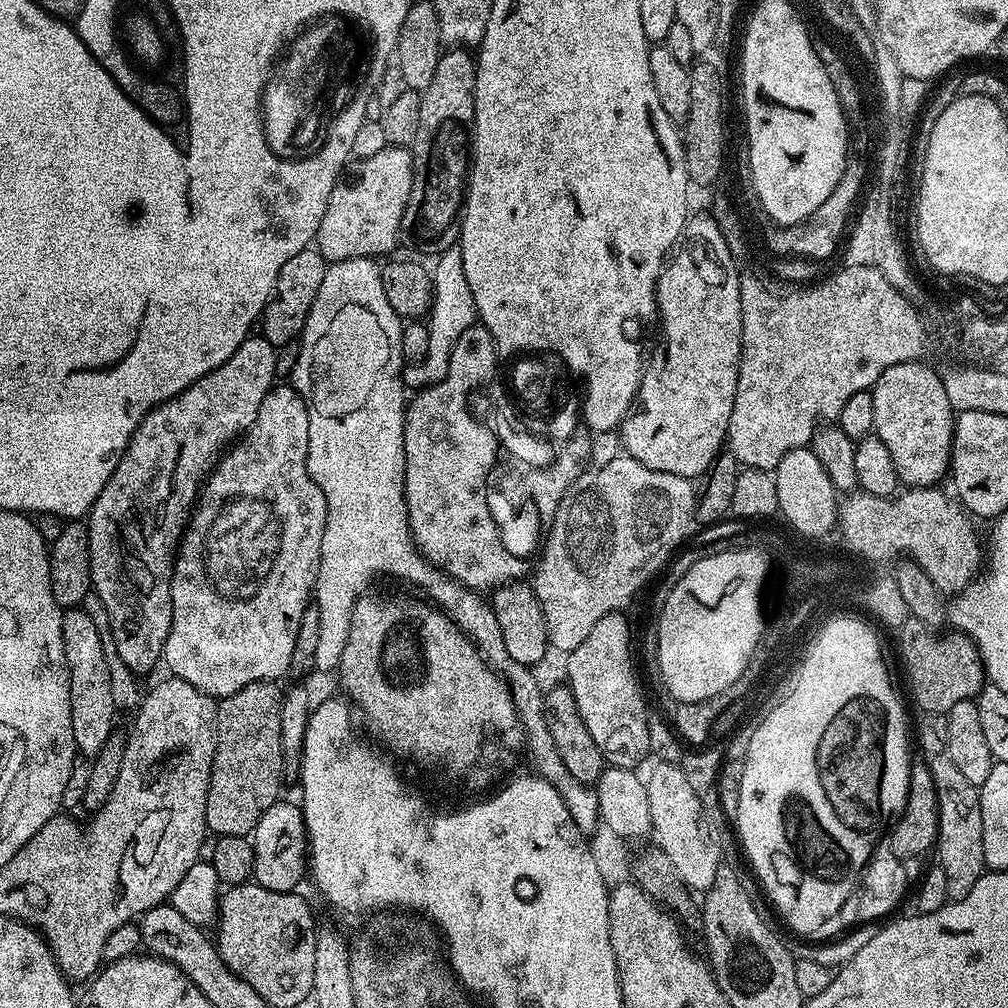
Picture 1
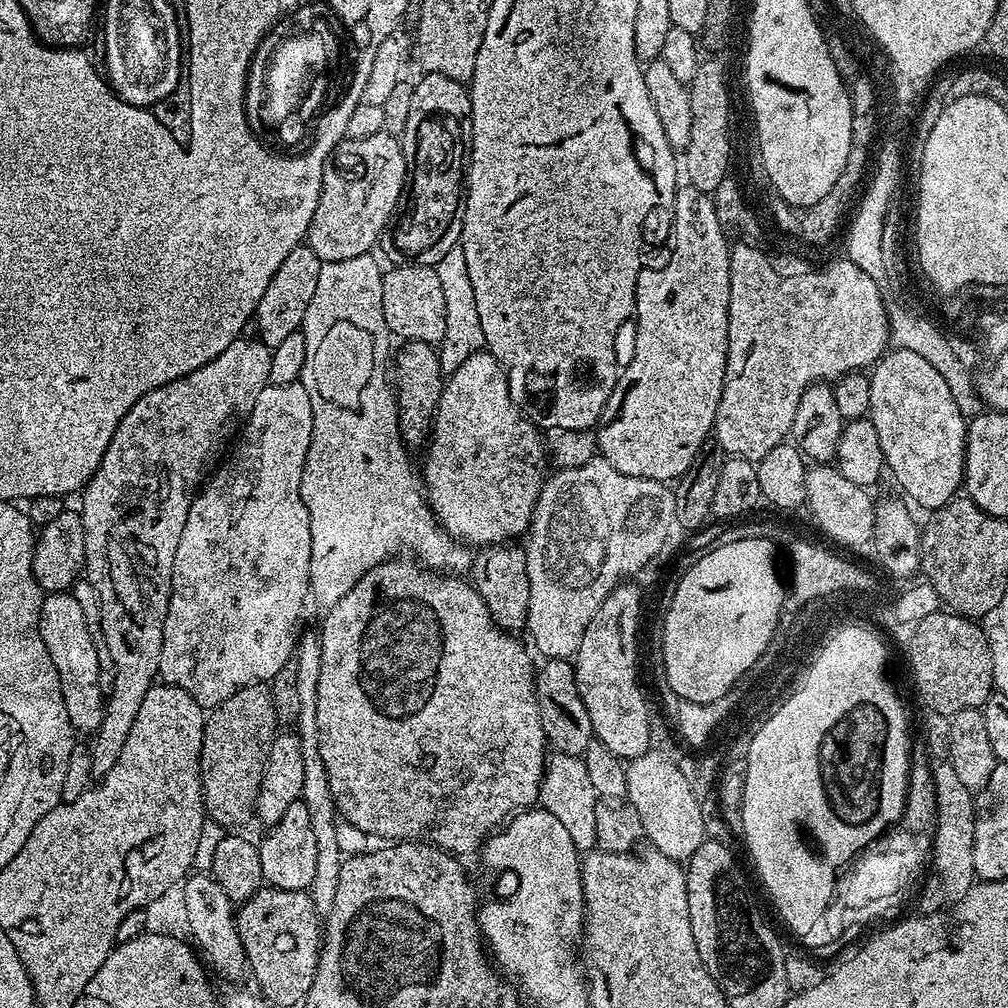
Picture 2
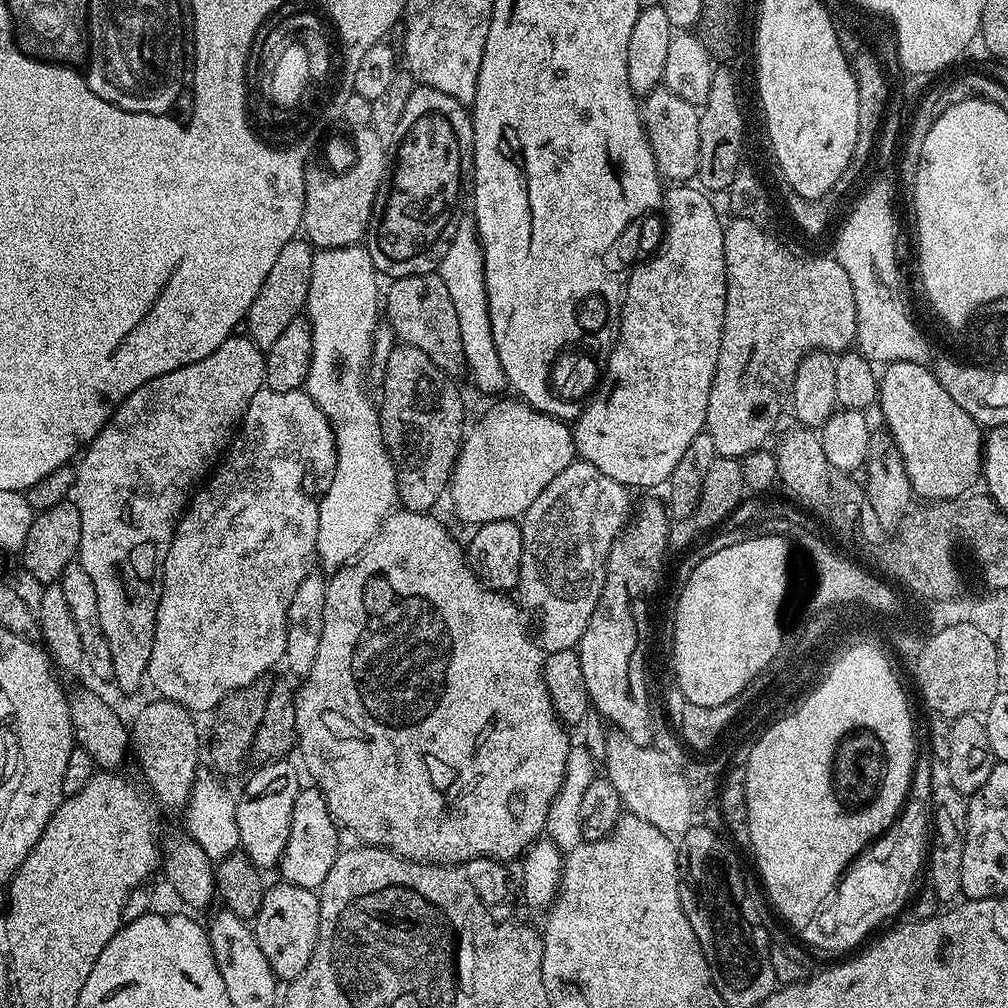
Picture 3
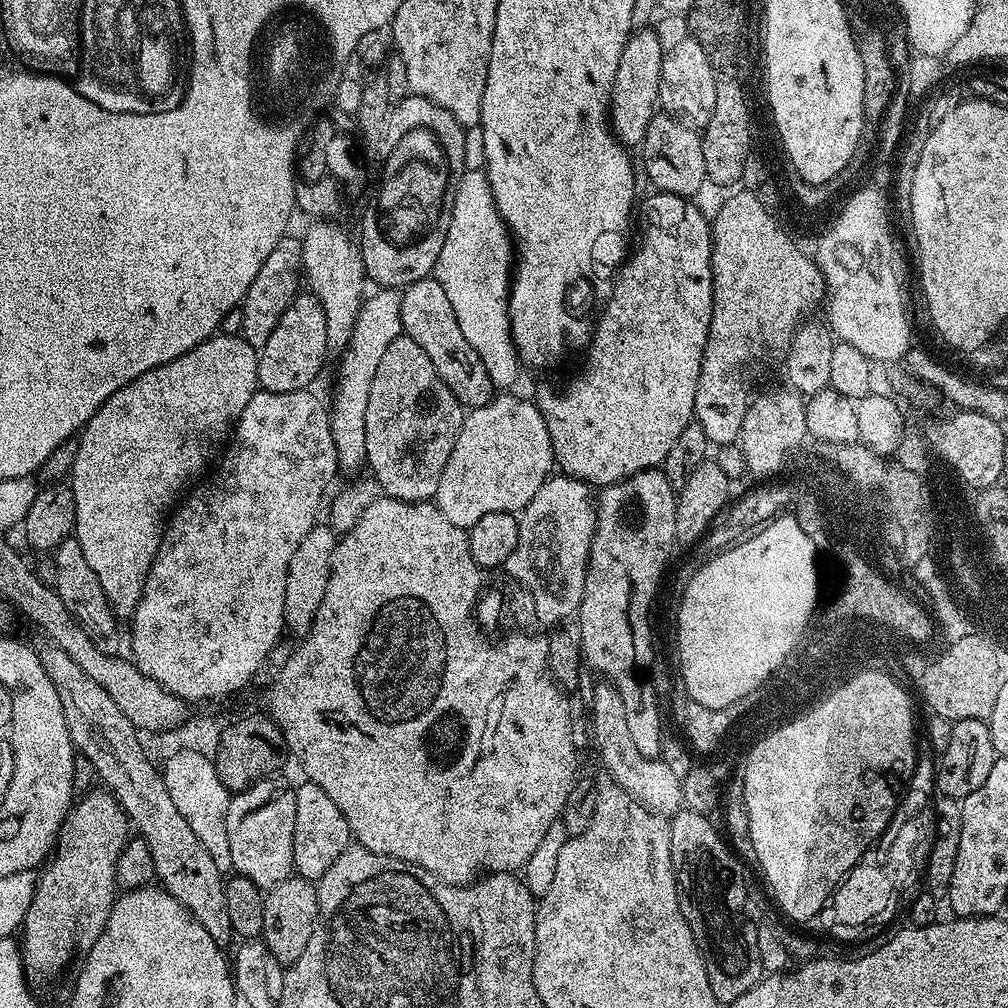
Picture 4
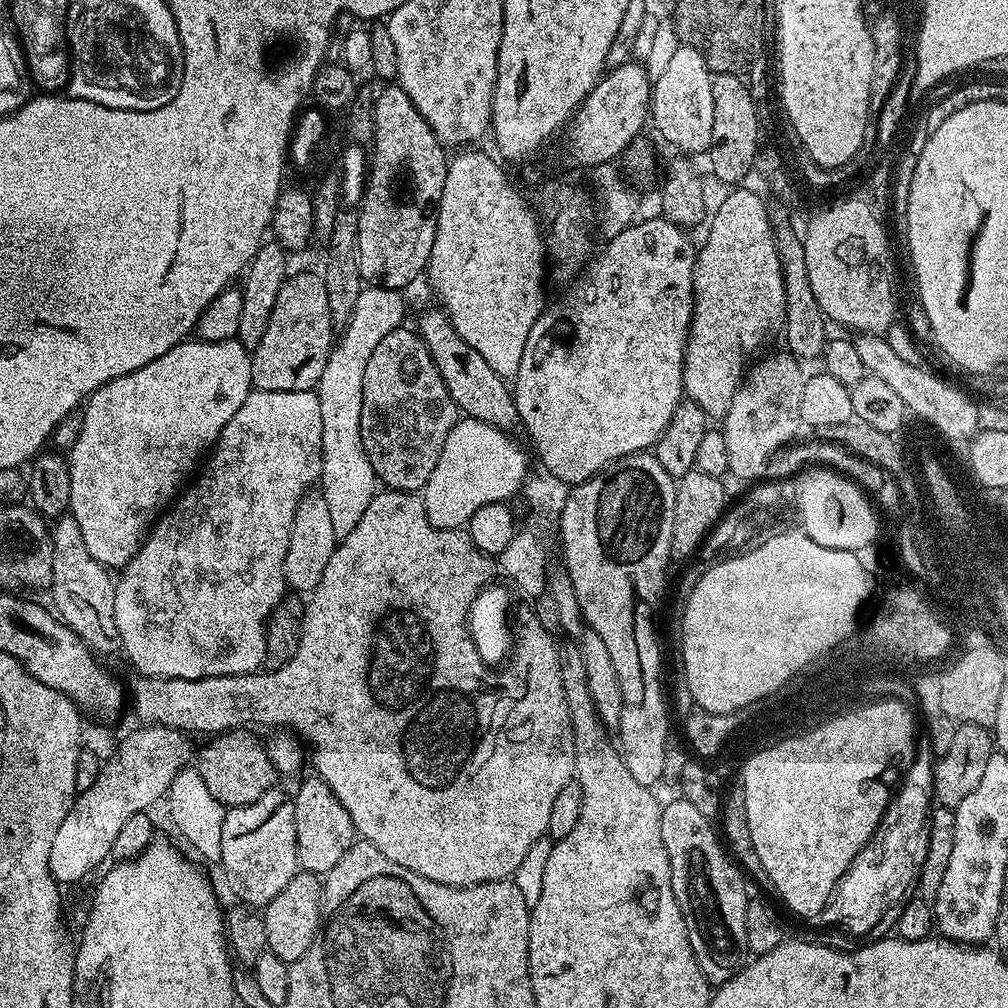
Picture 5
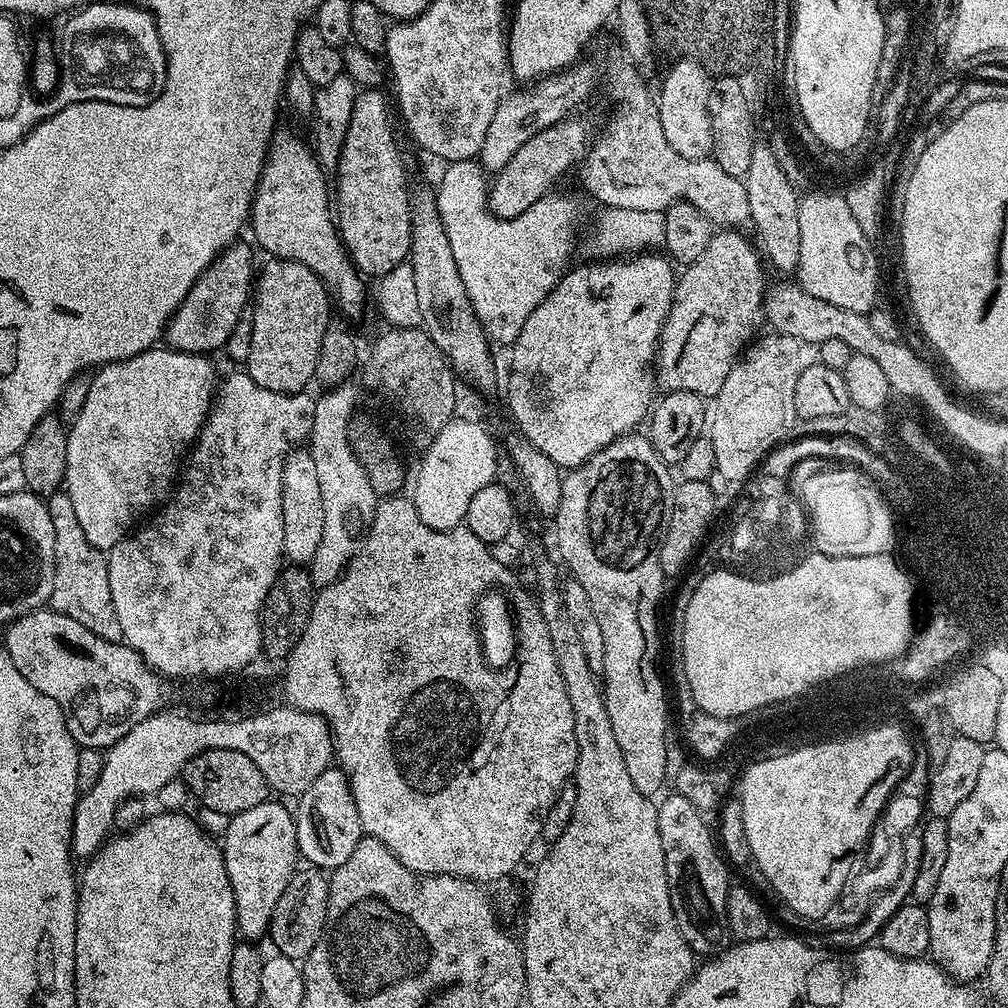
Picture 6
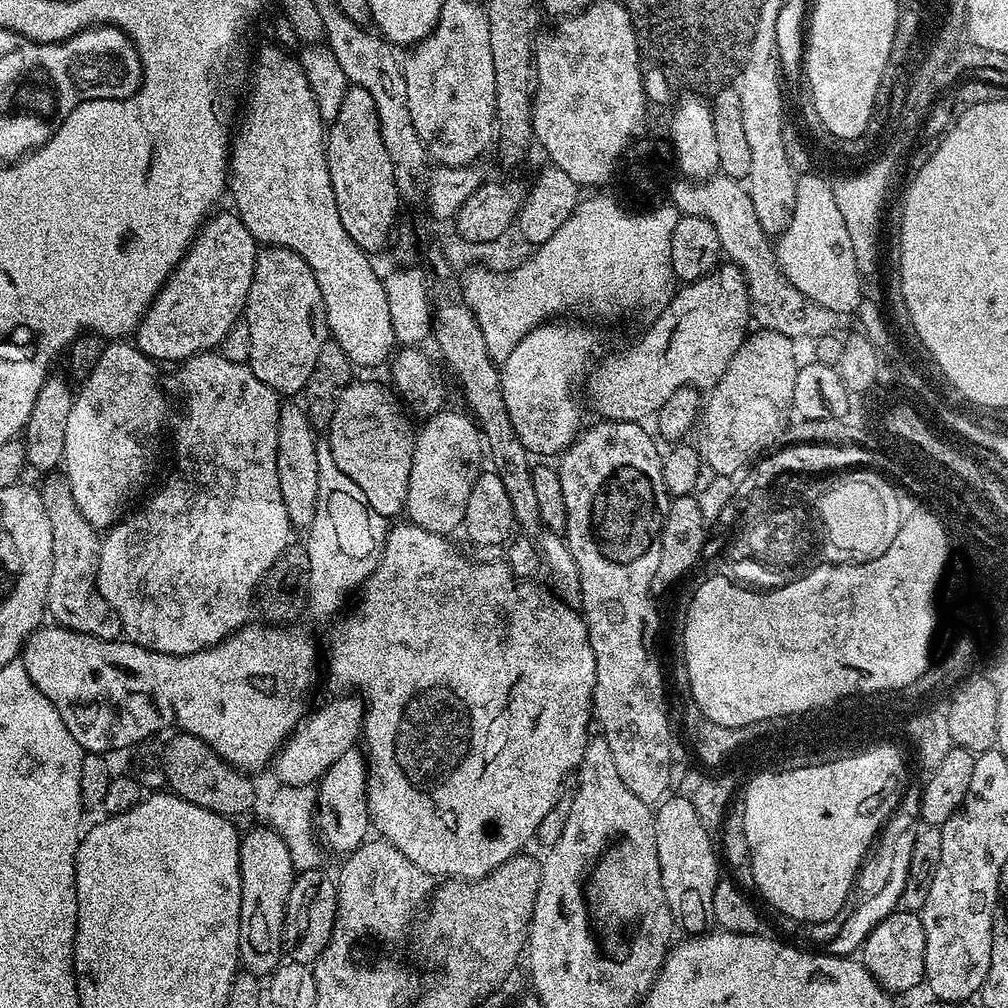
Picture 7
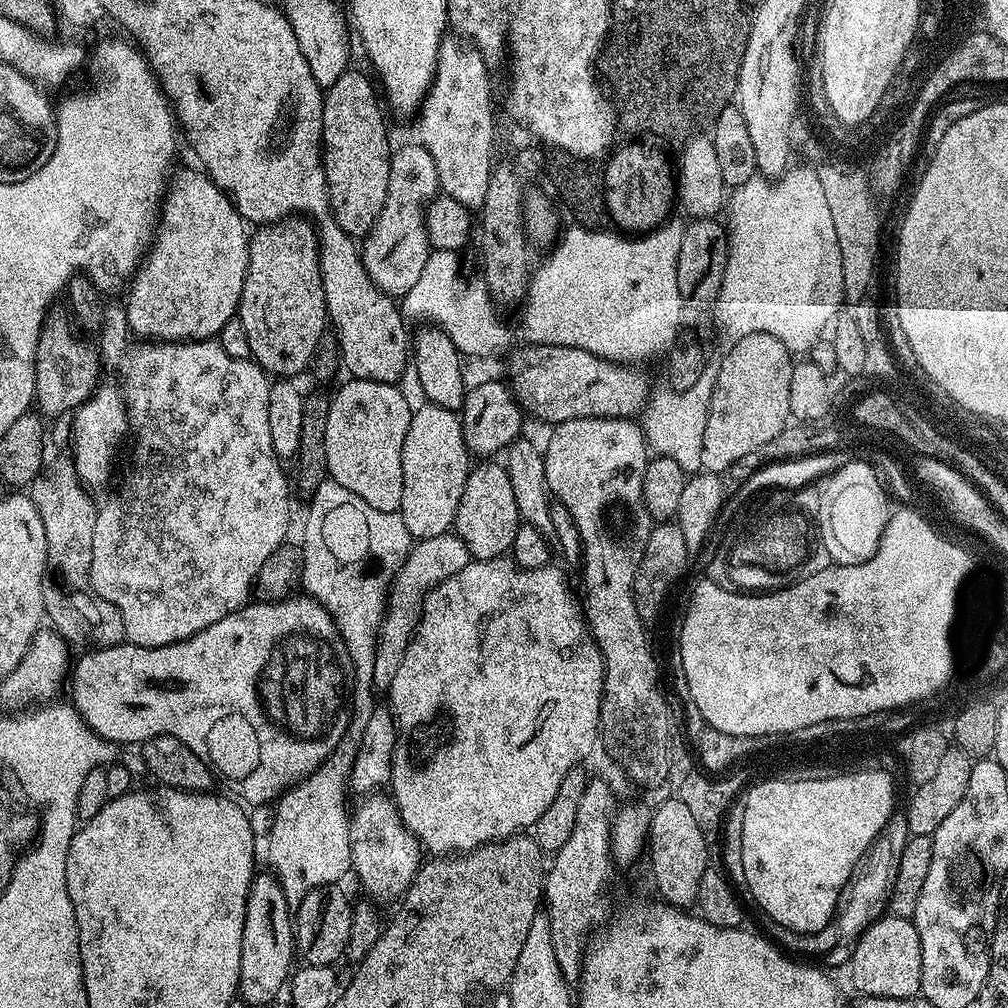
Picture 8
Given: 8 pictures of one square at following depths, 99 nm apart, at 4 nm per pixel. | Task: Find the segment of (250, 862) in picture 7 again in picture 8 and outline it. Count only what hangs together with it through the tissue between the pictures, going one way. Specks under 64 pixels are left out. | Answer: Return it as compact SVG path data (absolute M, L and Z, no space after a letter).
M261 871L252 879L246 902L246 922L242 926L239 999L250 1006L268 1004L280 991L285 991L293 971L294 916L280 883L271 871Z

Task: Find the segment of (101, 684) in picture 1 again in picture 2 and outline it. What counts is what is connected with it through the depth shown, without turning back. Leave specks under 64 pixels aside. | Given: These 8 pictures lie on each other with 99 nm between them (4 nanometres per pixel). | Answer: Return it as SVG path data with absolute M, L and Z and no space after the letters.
M71 591L45 595L40 607L40 637L42 642L46 642L46 654L50 654L54 670L58 670L58 682L66 702L67 723L80 732L95 734L98 726L102 726L106 692L100 683L98 650L94 646L90 626L86 626L78 598L74 598Z

